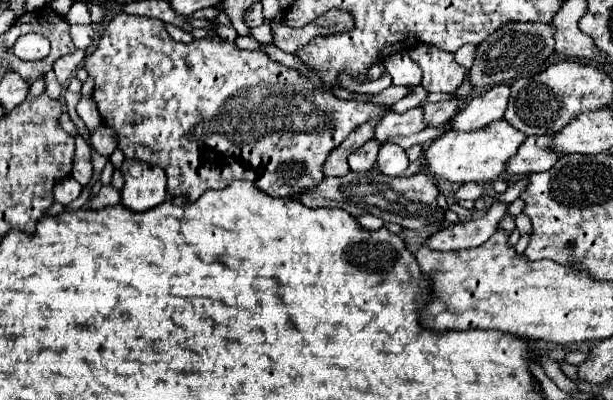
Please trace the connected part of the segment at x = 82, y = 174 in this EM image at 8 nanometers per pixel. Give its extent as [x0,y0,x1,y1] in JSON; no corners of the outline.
[72,135,92,187]

